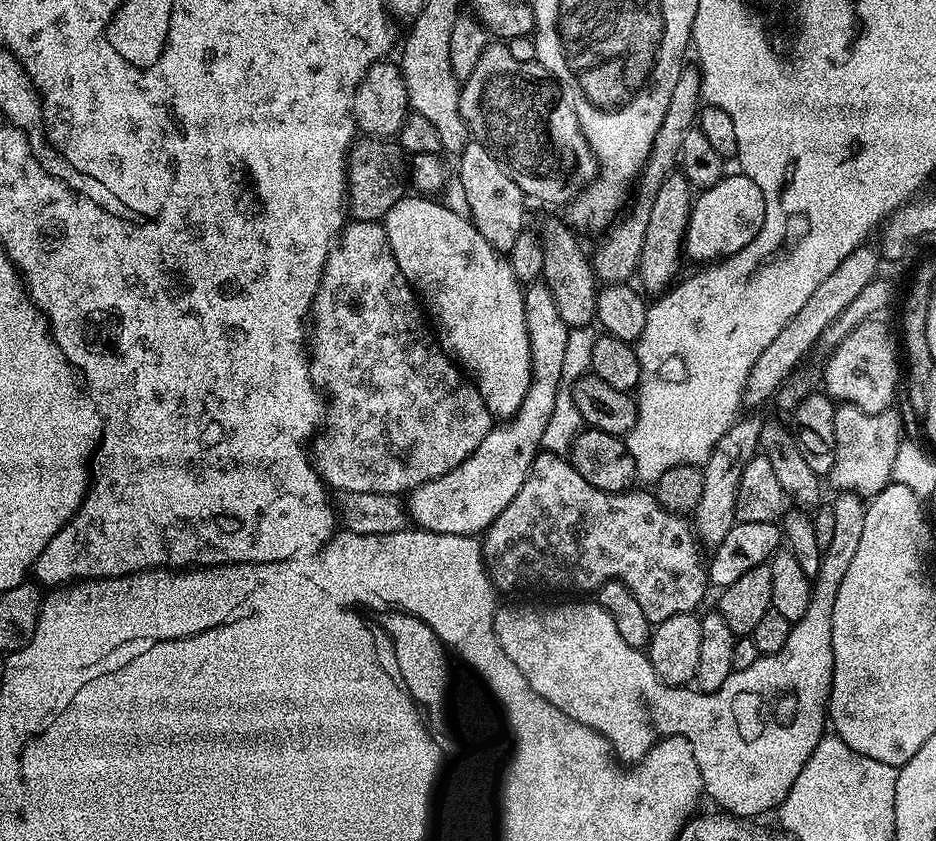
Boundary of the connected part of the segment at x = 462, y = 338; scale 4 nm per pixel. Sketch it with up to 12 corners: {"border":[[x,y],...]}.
{"border":[[443,202],[382,219],[493,418],[532,384],[521,281]]}

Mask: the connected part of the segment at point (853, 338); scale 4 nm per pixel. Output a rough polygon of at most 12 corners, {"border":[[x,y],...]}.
{"border":[[883,319],[831,349],[822,388],[867,412],[893,407],[902,364]]}

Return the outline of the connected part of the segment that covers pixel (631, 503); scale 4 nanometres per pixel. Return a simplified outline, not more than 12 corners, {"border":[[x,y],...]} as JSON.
{"border":[[537,451],[483,533],[501,589],[620,580],[653,626],[710,592],[683,515]]}

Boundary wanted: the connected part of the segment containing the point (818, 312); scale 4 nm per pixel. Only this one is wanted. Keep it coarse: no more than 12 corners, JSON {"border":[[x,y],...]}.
{"border":[[863,244],[762,350],[744,404],[771,401],[878,275]]}

